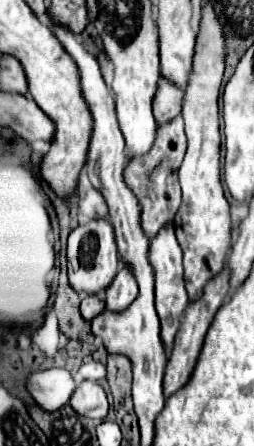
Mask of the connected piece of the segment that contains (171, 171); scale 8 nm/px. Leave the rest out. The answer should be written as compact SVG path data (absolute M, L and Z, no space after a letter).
M175 117L171 123L159 127L157 141L153 143L153 149L149 151L149 157L145 161L137 161L137 165L125 165L125 183L133 189L133 193L139 197L143 213L141 213L141 227L145 229L147 237L153 237L165 221L173 221L177 213L177 203L181 201L181 187L177 183L177 167L180 167L187 148L187 137L184 130L184 121L181 117Z

